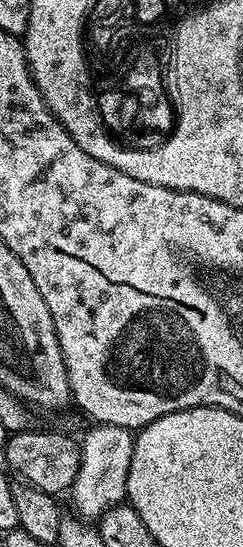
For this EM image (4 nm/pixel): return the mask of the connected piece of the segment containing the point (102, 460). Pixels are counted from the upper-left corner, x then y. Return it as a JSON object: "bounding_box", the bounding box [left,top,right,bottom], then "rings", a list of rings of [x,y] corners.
{"bounding_box":[71,423,135,519],"rings":[[[100,423],[94,424],[92,427],[94,429],[85,438],[80,438],[81,462],[79,463],[79,475],[75,475],[75,483],[71,490],[73,505],[77,508],[74,509],[76,516],[82,519],[99,519],[108,509],[122,504],[126,500],[127,471],[131,467],[131,455],[133,454],[133,442],[135,440],[134,434],[123,427]]]}

